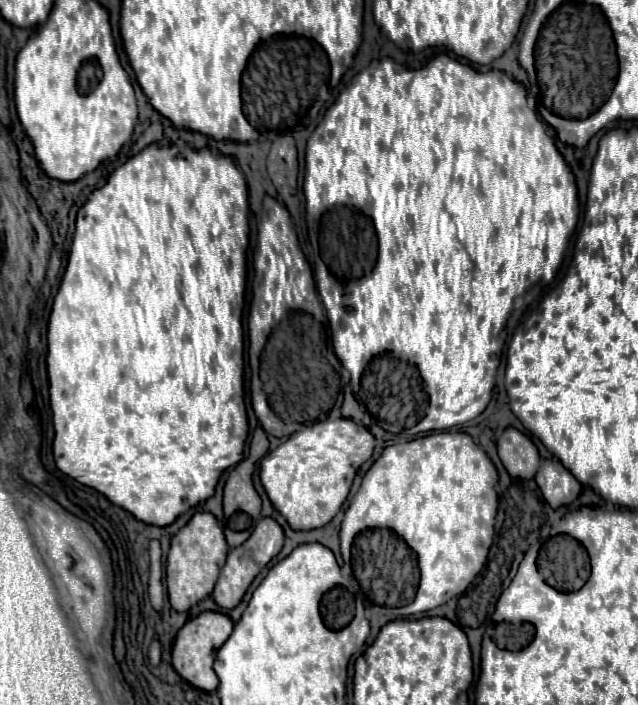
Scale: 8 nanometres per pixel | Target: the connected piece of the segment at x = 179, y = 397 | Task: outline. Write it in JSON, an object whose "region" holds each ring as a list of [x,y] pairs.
{"region":[[[150,145],[146,149],[142,149],[136,157],[128,159],[124,165],[120,165],[108,179],[108,183],[102,189],[96,189],[86,205],[78,211],[78,219],[76,219],[76,231],[74,231],[74,241],[72,241],[72,249],[70,249],[70,259],[66,265],[66,273],[62,277],[60,283],[60,291],[54,299],[52,305],[52,313],[50,313],[48,321],[48,352],[46,355],[46,363],[48,369],[49,380],[49,395],[50,407],[52,409],[52,421],[54,421],[54,443],[52,443],[52,455],[56,461],[56,467],[76,479],[78,483],[96,489],[98,493],[102,493],[108,501],[112,501],[114,505],[122,507],[124,511],[132,513],[138,521],[144,521],[148,525],[156,525],[156,527],[168,527],[172,525],[180,515],[184,515],[186,511],[190,511],[192,507],[204,503],[206,499],[210,499],[214,495],[214,487],[218,483],[220,476],[230,465],[236,465],[242,461],[244,457],[244,443],[248,437],[248,421],[246,421],[246,407],[244,407],[244,389],[242,389],[242,377],[244,377],[244,341],[242,341],[242,307],[244,307],[244,286],[246,283],[246,249],[249,244],[249,218],[254,215],[249,207],[248,202],[248,187],[244,181],[242,171],[234,165],[234,161],[230,157],[224,155],[212,155],[208,149],[202,151],[194,151],[190,147],[160,147],[160,145]]]}

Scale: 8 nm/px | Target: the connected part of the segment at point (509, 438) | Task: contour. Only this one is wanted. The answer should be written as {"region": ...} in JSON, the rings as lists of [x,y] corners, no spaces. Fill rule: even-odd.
{"region":[[[508,427],[500,435],[496,449],[498,449],[498,457],[500,457],[500,461],[506,467],[510,477],[532,479],[536,475],[538,465],[540,465],[538,449],[530,441],[530,437],[526,437],[518,429]]]}

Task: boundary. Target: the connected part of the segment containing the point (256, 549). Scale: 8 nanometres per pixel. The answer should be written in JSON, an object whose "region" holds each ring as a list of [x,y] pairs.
{"region":[[[270,517],[260,519],[260,523],[256,525],[256,529],[254,529],[254,533],[250,535],[250,539],[248,539],[246,543],[242,543],[240,547],[230,549],[228,559],[226,559],[226,565],[224,565],[222,571],[220,571],[218,583],[216,583],[214,593],[212,593],[212,599],[216,601],[216,605],[222,607],[222,609],[234,609],[234,607],[242,601],[242,597],[244,597],[246,589],[250,587],[250,583],[254,581],[254,577],[270,563],[270,559],[272,559],[274,555],[280,553],[282,545],[284,545],[282,527],[280,527],[274,519],[270,519]]]}

